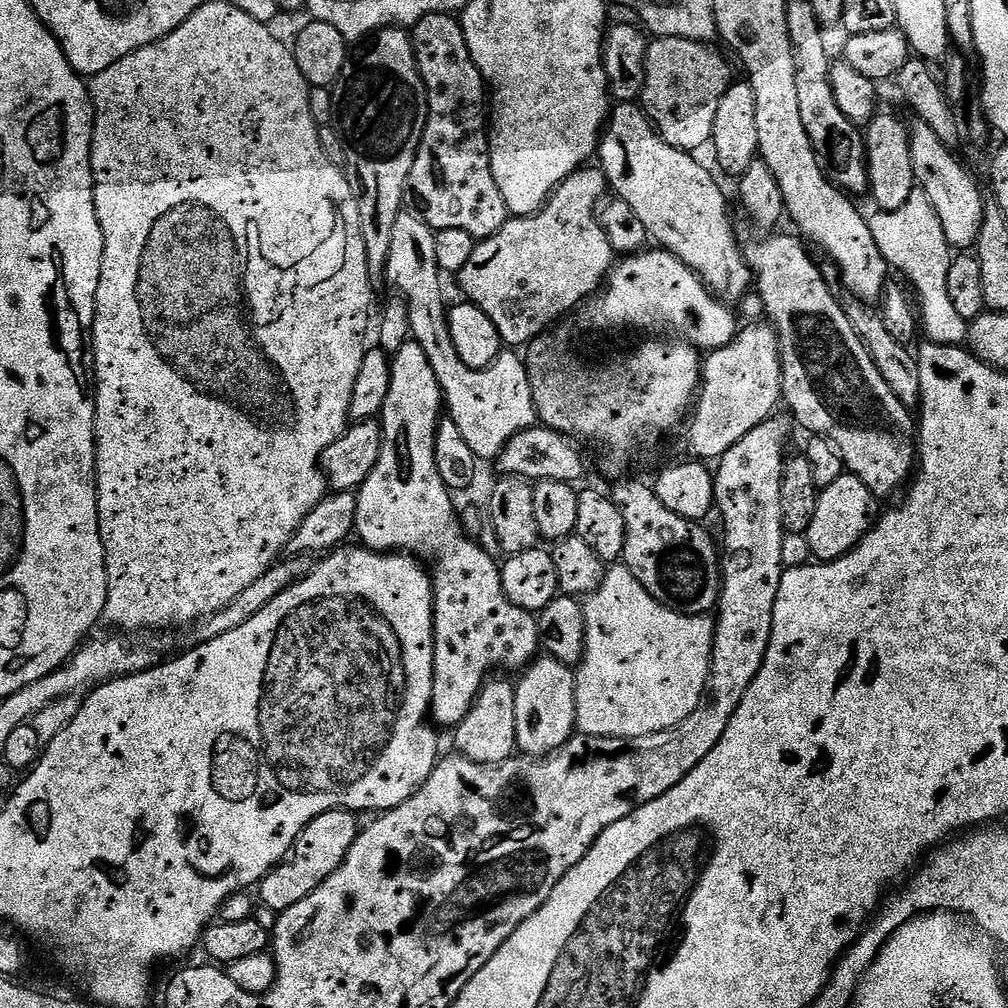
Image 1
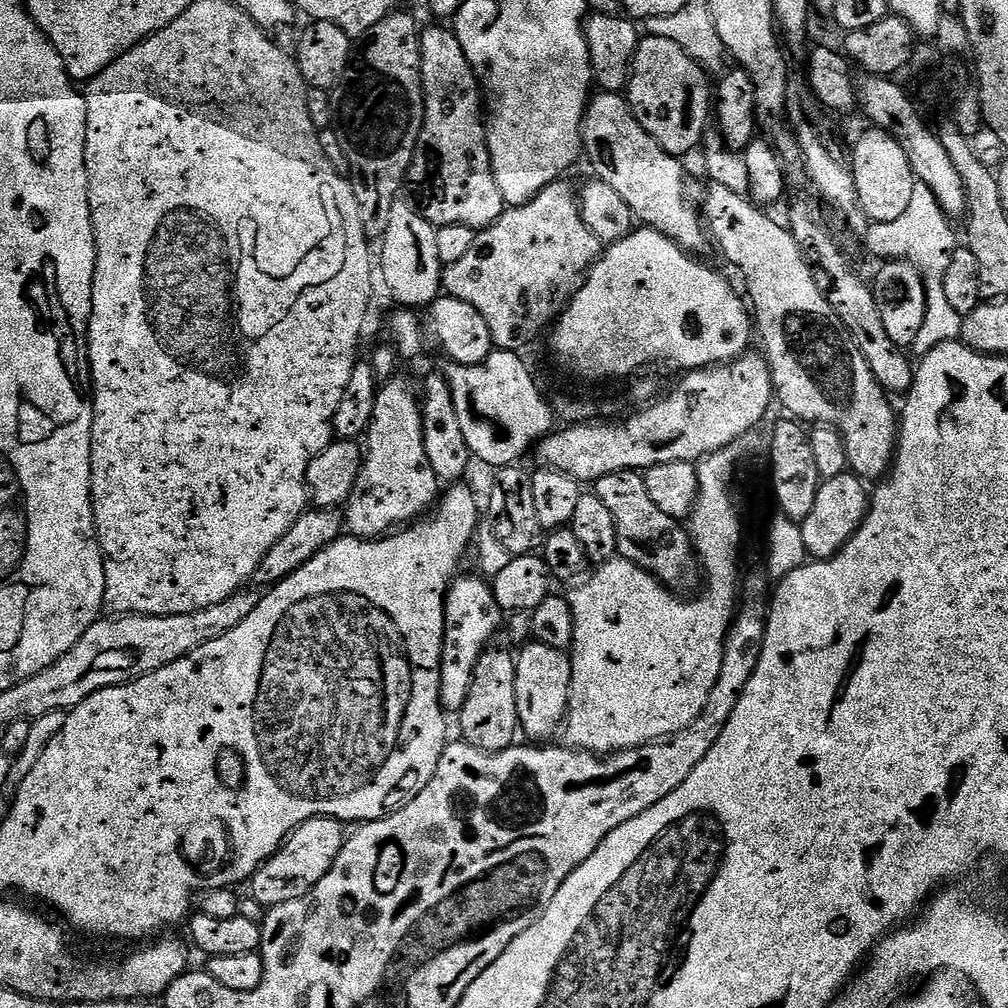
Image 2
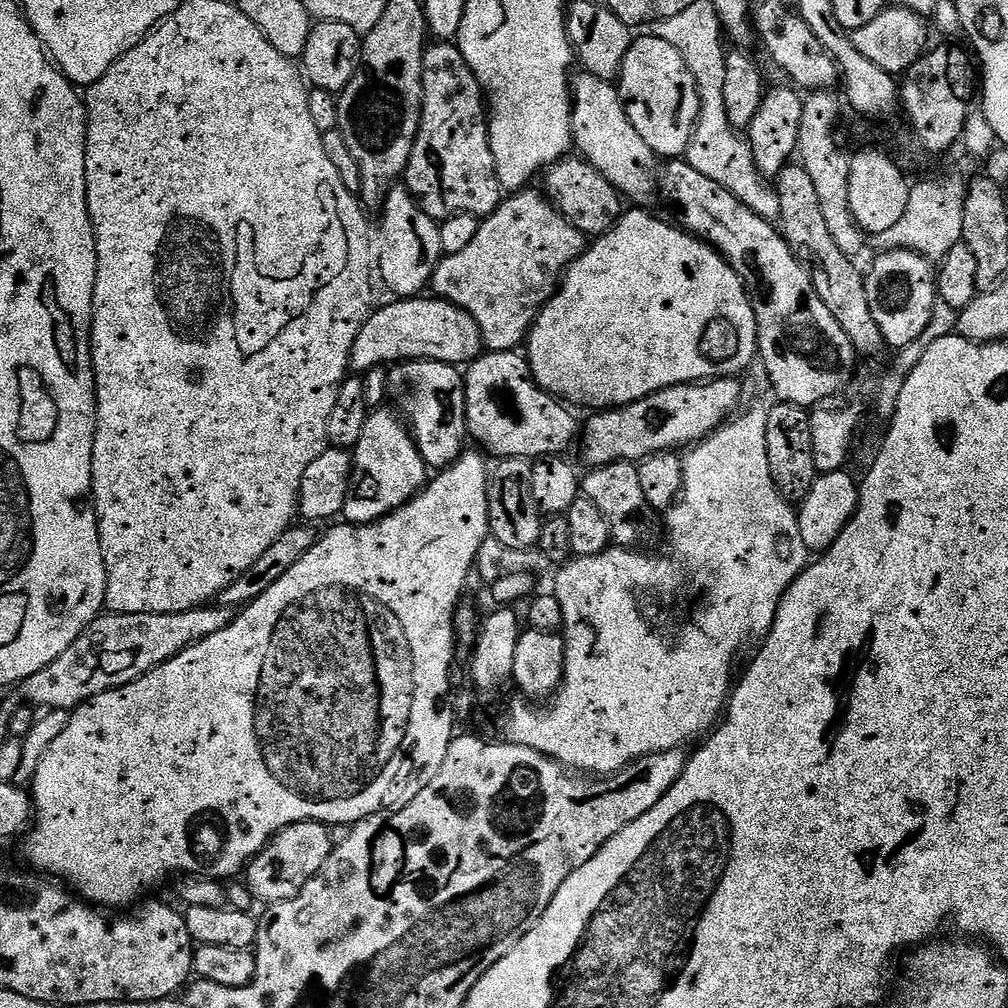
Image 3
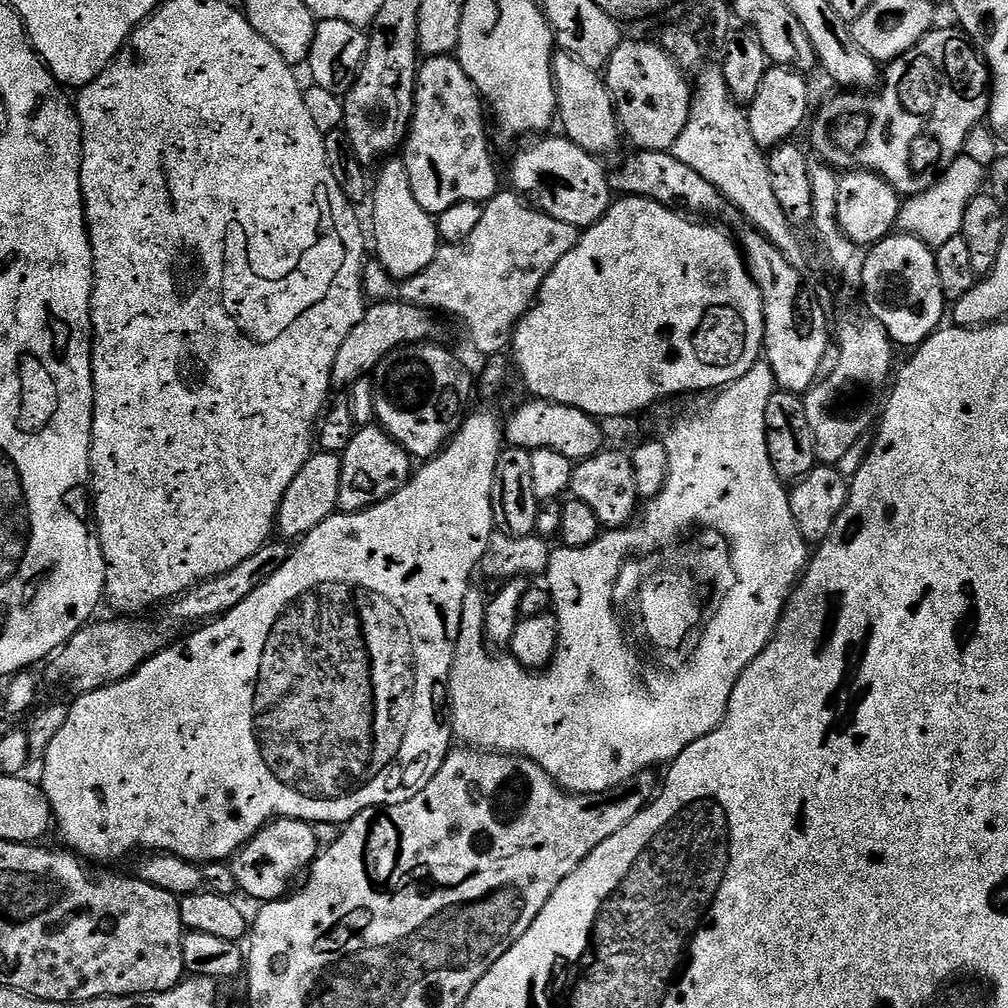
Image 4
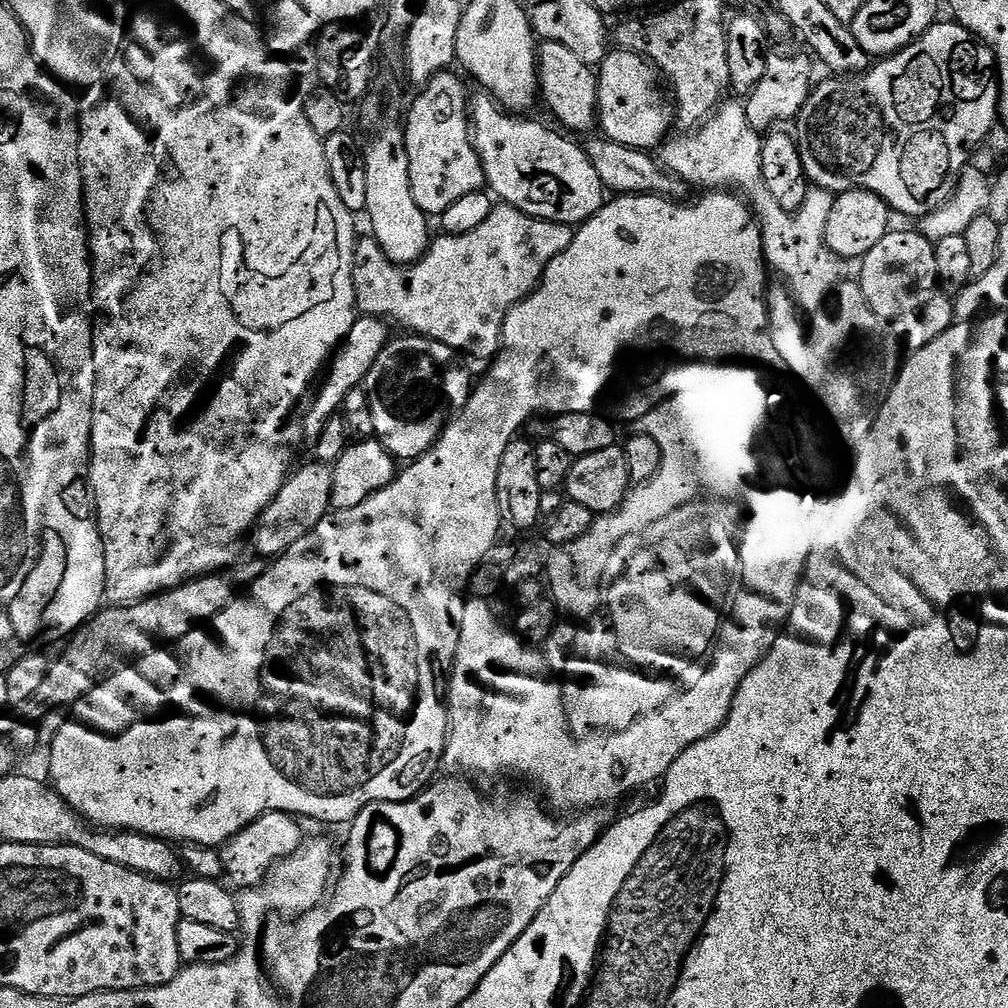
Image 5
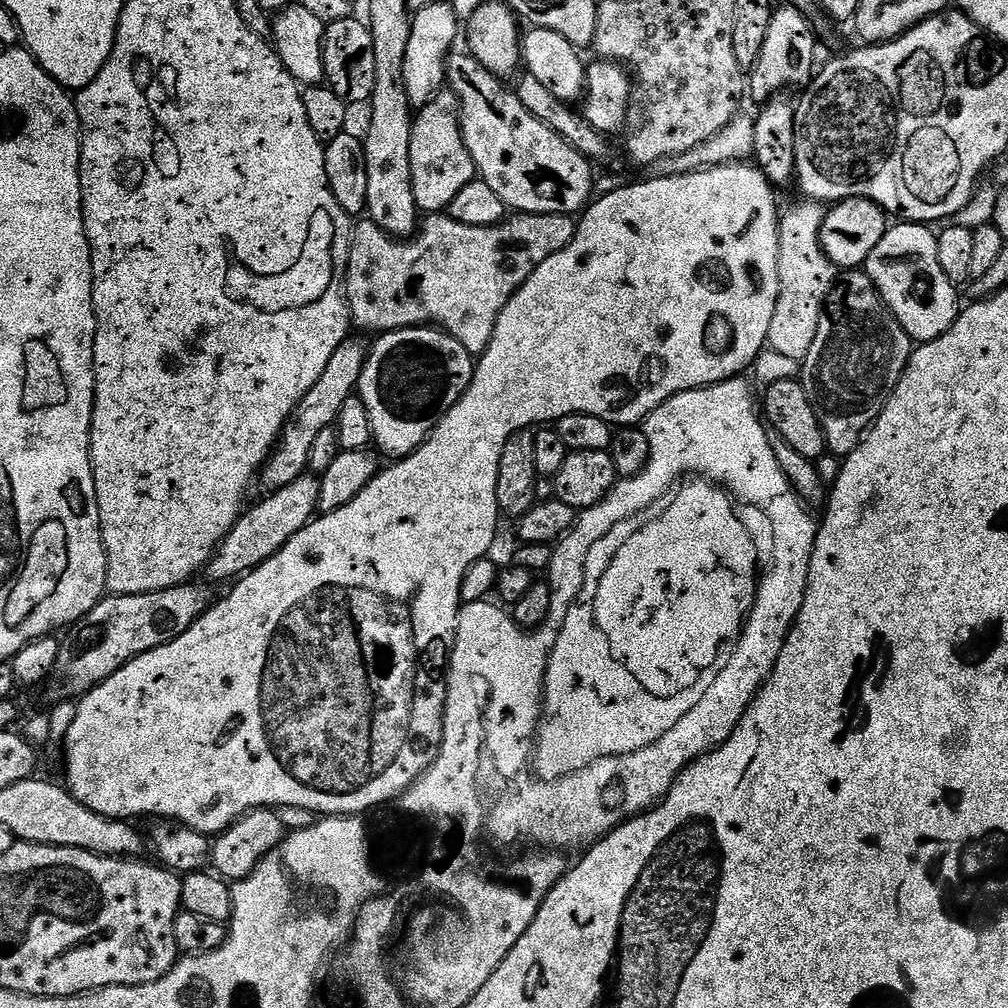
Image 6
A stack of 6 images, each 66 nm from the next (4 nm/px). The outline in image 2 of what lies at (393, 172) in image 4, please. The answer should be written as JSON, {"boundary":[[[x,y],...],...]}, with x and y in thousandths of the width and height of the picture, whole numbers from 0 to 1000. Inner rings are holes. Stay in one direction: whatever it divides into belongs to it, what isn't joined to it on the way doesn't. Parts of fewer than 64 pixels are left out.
{"boundary":[[[398,196],[391,200],[391,208],[387,208],[387,224],[383,224],[377,250],[375,246],[375,270],[381,273],[381,282],[385,290],[394,298],[394,303],[405,308],[421,308],[428,304],[438,290],[438,263],[435,256],[434,223],[427,221],[412,201]]]}

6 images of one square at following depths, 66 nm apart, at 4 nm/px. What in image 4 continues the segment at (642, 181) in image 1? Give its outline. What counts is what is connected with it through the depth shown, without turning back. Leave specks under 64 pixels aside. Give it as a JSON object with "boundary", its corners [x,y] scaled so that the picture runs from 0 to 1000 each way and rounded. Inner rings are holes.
{"boundary":[[[559,50],[551,53],[548,76],[552,79],[552,110],[555,122],[560,122],[559,134],[588,153],[609,150],[617,140],[617,128],[611,118],[611,104],[607,102],[602,78],[592,68],[583,67],[581,62],[573,62],[573,58]]]}

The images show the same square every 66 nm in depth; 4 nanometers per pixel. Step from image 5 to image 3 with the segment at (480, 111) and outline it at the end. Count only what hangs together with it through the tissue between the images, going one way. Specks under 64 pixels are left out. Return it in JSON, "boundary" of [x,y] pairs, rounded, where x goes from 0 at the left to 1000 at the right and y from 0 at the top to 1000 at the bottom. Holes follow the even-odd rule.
{"boundary":[[[578,157],[567,158],[558,158],[543,168],[542,174],[539,176],[540,183],[544,186],[542,193],[552,203],[553,208],[574,230],[578,230],[580,235],[598,234],[600,230],[604,230],[611,223],[611,219],[617,213],[616,191],[612,190],[608,183],[601,177],[597,177],[597,173],[593,173],[593,169],[588,163],[584,163]]]}

